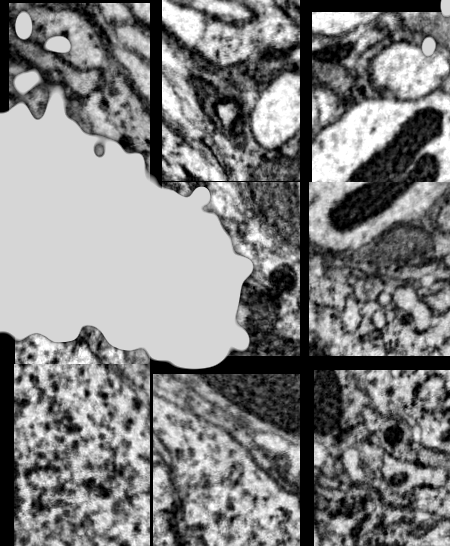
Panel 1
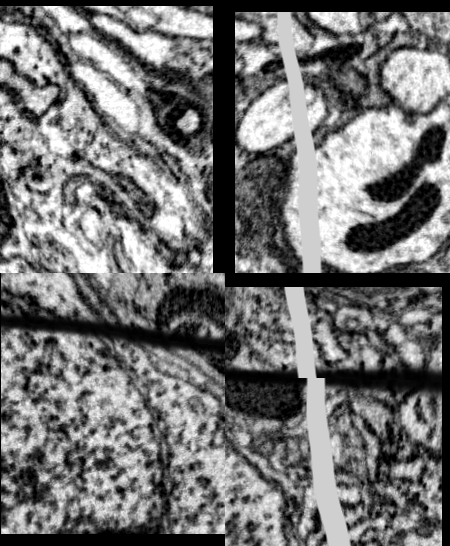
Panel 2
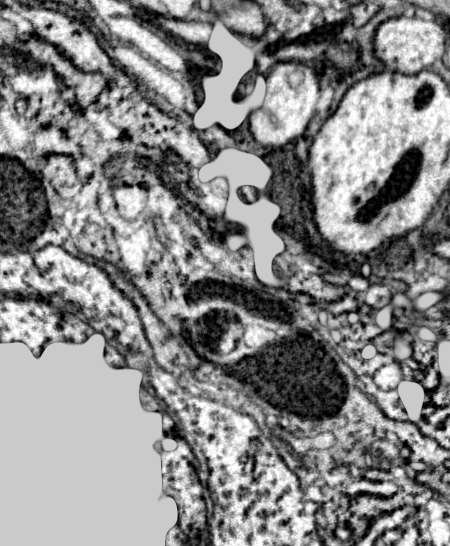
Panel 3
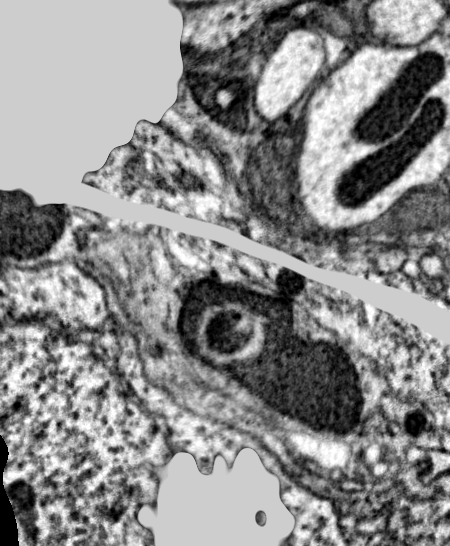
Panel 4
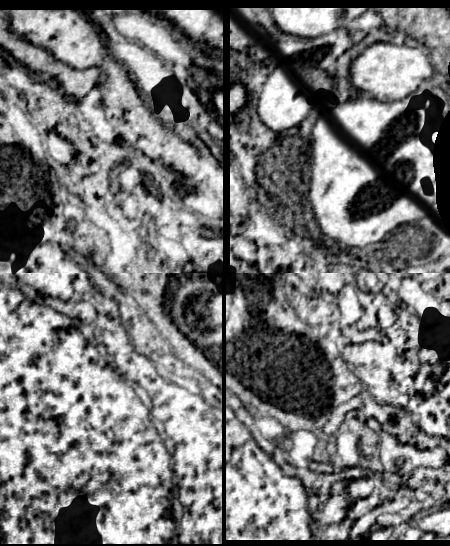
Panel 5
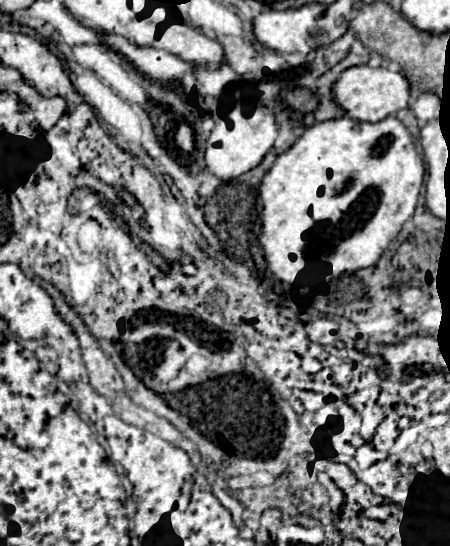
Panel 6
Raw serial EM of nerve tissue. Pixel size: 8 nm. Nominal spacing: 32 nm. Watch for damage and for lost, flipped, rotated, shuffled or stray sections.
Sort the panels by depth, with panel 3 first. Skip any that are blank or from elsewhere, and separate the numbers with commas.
3, 6, 2, 5, 1, 4

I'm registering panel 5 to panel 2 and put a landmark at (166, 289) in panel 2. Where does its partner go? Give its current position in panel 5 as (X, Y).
(183, 272)

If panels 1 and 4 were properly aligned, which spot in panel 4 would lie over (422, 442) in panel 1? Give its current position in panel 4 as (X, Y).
(445, 429)

